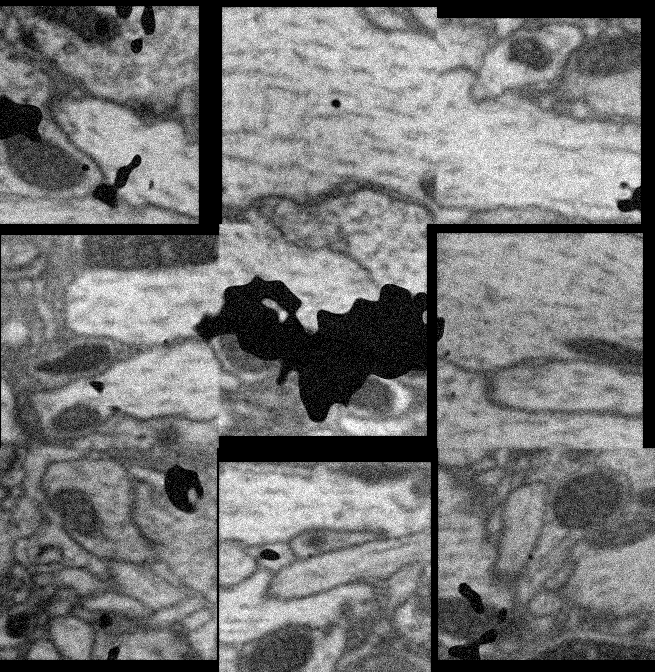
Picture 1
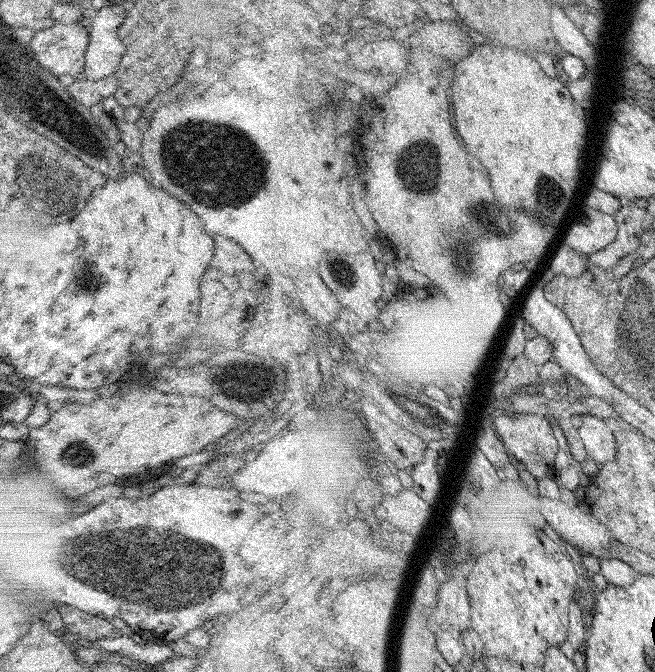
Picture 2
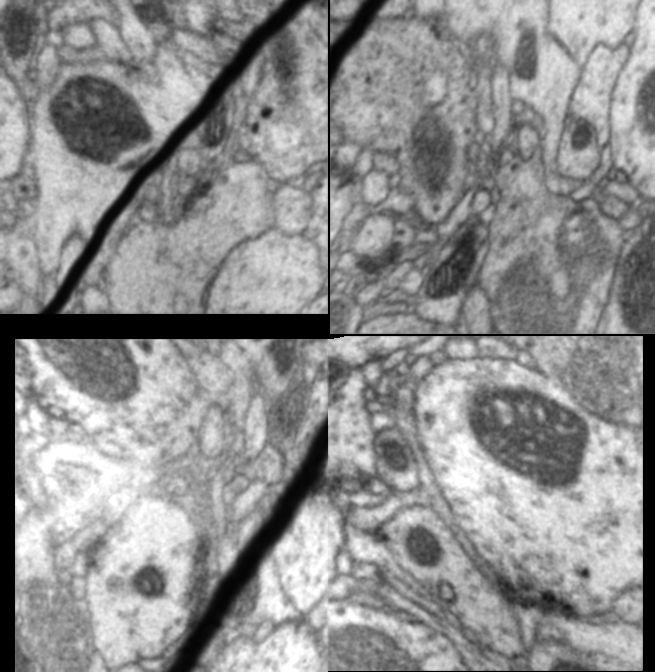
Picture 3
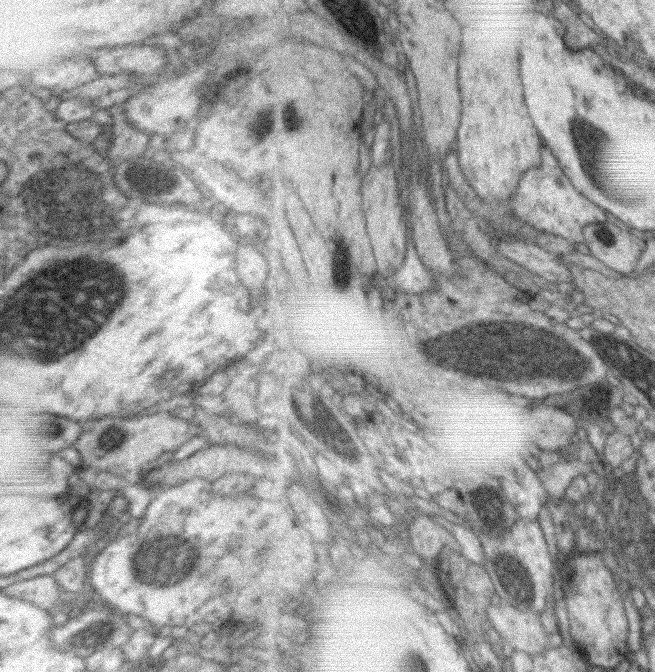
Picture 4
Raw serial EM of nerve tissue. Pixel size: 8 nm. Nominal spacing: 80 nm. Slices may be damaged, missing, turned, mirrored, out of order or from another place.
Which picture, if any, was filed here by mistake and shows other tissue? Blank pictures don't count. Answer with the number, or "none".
1

